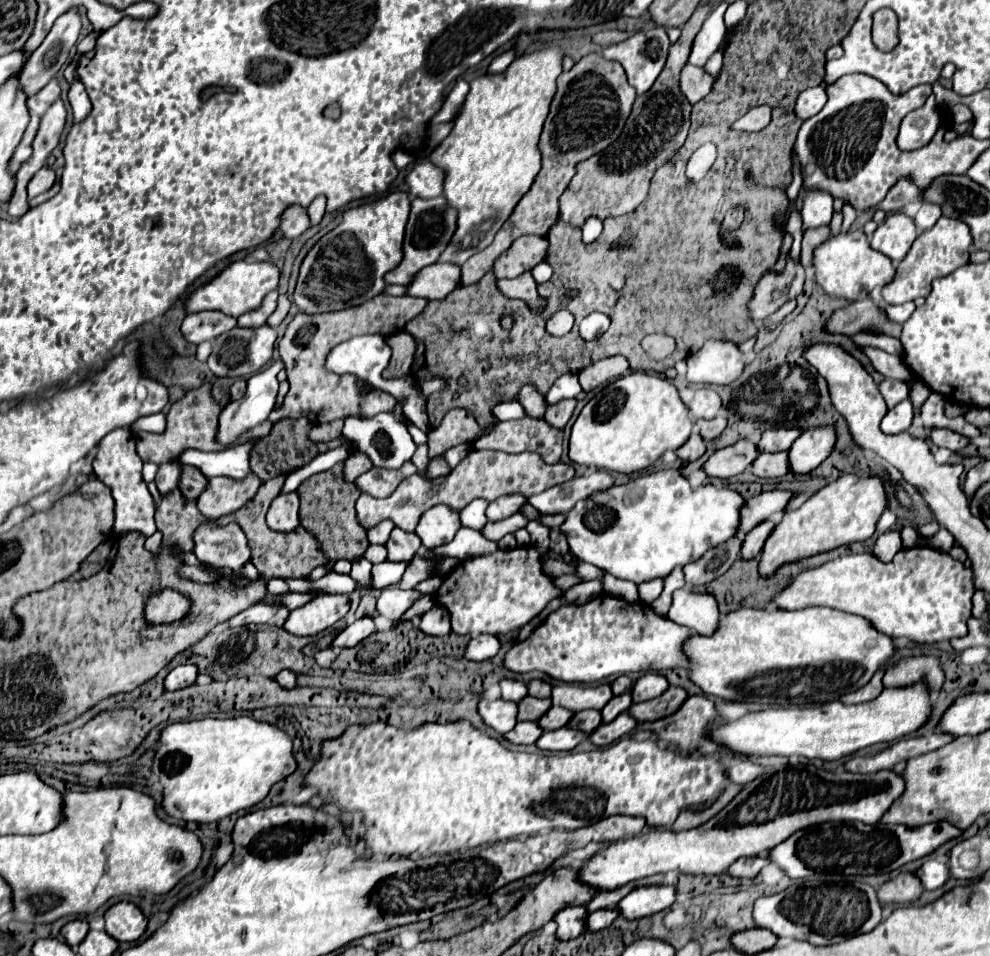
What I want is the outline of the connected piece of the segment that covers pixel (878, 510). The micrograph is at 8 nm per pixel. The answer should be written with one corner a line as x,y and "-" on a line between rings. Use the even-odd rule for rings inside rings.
845,474
839,480
821,488
813,498
809,498
801,508
785,512
783,520
775,526
761,550
759,572
769,576
773,568
787,564
789,560
799,560
805,556
821,554
843,544
863,542
873,536
875,526
887,508
887,492
879,476
861,478
857,474

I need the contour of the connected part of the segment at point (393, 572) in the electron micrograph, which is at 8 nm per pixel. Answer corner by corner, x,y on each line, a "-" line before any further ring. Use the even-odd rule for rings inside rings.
389,560
373,566
373,570
371,570
371,588
381,590
381,588
387,588
387,586
399,584
405,568
407,568
407,564
403,564
403,562
393,564

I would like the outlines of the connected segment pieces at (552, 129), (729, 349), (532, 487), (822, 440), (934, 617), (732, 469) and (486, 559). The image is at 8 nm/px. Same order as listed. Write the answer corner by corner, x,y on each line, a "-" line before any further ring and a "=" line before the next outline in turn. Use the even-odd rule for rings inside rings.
589,60
585,62
585,74
581,72
581,62
577,64
579,70
571,68
569,72
563,72
557,78
557,94
551,104
551,112
547,116
547,122
543,126
539,148
543,152
543,168
537,174
537,180
533,182
533,188
521,198
509,220
503,224
503,228
497,232
495,240
483,250
471,256
461,266
461,284
469,286
479,282
487,272
493,270
495,260
509,250
509,246
525,234
539,234
545,236
549,228
559,218
559,196
569,186
571,178
575,176
575,166
599,152
603,152
609,144
613,144
619,134
623,132
625,120
631,114
631,106
635,100
635,90
625,80
625,72
621,64
607,62
607,60
-
595,72
595,74
587,74
-
577,74
577,78
575,78
-
593,86
593,88
587,88
=
709,340
687,358
687,382
691,384
731,384
743,372
743,354
737,344
=
473,450
471,456
459,462
457,468
451,470
449,476
441,480
429,480
421,473
404,479
397,490
389,498
375,499
366,493
361,493
356,502
357,520
361,528
369,530
383,520
391,520
397,528
405,532
415,532
415,526
421,518
421,512
429,510
431,506
445,504
451,510
465,508
475,498
485,498
487,502
503,496
503,494
541,494
551,486
567,482
575,476
573,466
567,464
545,464
535,452
521,452
521,454
507,454
507,452
493,452
493,450
=
833,424
817,426
805,430
789,450
791,470
795,474
807,474
817,468
823,460
827,460
835,448
837,434
=
915,546
903,548
891,562
881,562
873,554
849,554
803,570
771,602
781,610
829,606
869,620
873,628
889,638
933,644
965,636
973,592
971,568
953,560
947,552
931,546
=
739,440
733,446
721,448
717,450
707,462
705,462
705,472
709,476
717,476
717,478
733,478
737,474
741,474
745,468
749,468
753,464
753,460
759,456
757,444
749,442
749,440
=
523,546
463,560
443,578
435,600
449,612
453,634
479,636
485,632
507,634
525,626
559,594
553,578
543,572
541,554
533,546

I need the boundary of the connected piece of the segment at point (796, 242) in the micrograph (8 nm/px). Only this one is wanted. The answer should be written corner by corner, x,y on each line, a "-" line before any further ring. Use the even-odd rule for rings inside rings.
793,210
789,222
787,222
787,232
793,236
793,248
791,248
791,258
795,258
795,262
799,260
799,252
801,252
801,218
799,212

